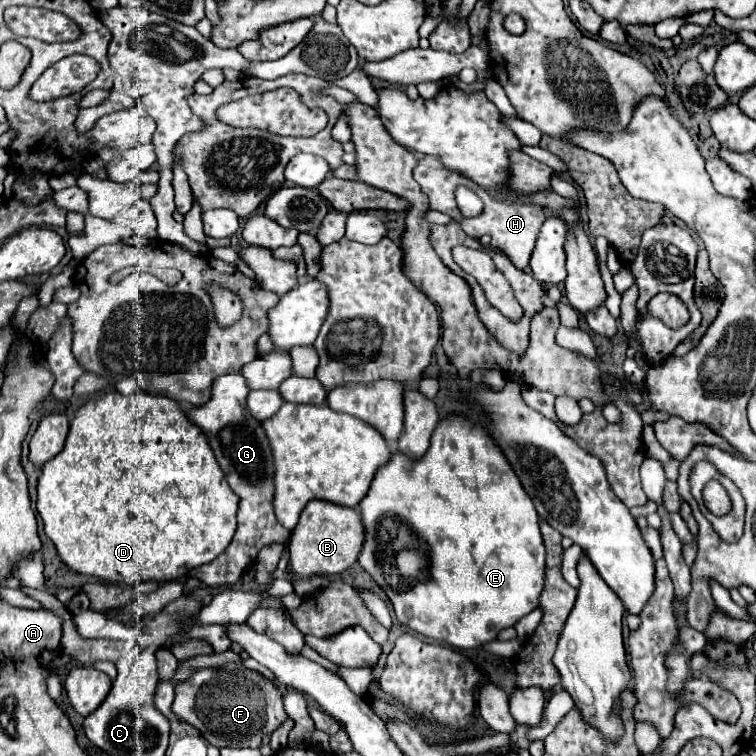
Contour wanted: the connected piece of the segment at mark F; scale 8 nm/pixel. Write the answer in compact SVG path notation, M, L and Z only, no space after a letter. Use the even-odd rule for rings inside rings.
M227 663L225 667L193 671L189 679L175 683L175 701L171 711L175 717L195 727L217 749L257 749L263 737L271 735L285 721L279 687L261 673L247 669L243 663Z

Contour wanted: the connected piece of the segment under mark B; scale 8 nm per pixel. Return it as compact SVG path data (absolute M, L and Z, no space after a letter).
M309 501L299 517L297 527L289 539L289 565L291 571L285 575L287 581L295 583L315 575L339 575L349 569L363 545L363 523L357 509L333 505L329 501Z

